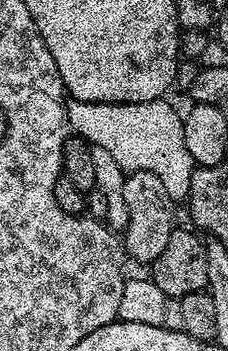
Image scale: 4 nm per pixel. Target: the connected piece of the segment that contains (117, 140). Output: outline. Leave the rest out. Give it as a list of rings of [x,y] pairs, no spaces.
[[[69,97],[64,107],[68,113],[69,127],[92,146],[106,148],[106,152],[118,160],[125,172],[154,172],[154,176],[162,180],[168,194],[187,195],[193,167],[188,163],[189,156],[183,143],[181,111],[176,111],[168,100],[115,103],[83,102]]]

